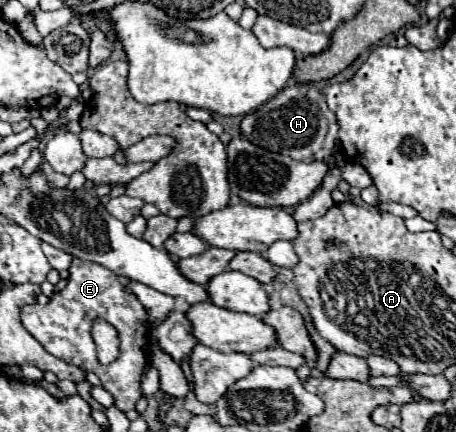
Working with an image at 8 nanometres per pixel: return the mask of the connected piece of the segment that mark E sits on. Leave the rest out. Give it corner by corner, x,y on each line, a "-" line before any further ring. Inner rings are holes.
74,258
72,266
70,266
70,278
68,278
68,284
66,284
64,290
52,294
50,302
46,306
30,304
30,306
22,308
22,326
56,358
62,358
68,364
78,364
84,370
92,370
100,378
102,388
112,394
114,406
122,412
134,410
134,406
140,398
140,372
144,368
144,332
148,332
144,329
149,328
144,327
147,323
144,306
140,304
140,300
134,294
130,294
126,290
128,284
130,284
130,280
126,276
116,276
112,270
108,270
100,264
92,264
92,262
84,262
80,258
-
94,320
108,320
108,324
112,324
116,328
118,338
120,338
120,356
108,366
102,366
96,358
96,346
94,346
94,340
92,340

